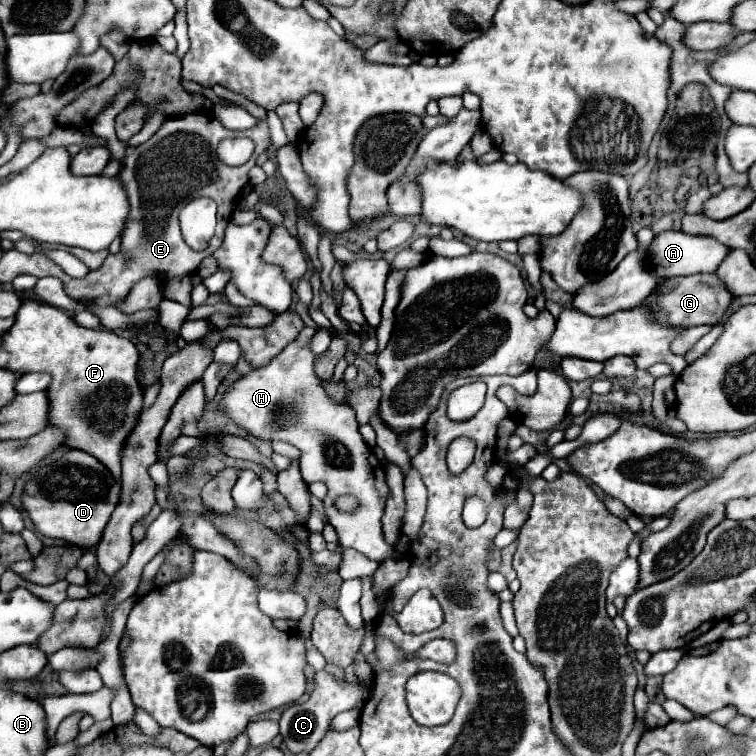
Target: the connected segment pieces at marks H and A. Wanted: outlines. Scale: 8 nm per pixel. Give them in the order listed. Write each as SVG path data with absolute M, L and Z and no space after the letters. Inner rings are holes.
M304 327L300 335L268 365L252 369L248 375L236 379L218 401L218 409L246 429L250 435L272 442L283 441L302 451L300 471L310 481L324 481L328 495L324 499L326 515L334 525L340 545L352 547L362 555L384 561L394 553L394 547L384 541L382 515L388 499L388 483L384 475L384 463L380 463L358 433L358 421L354 409L348 403L336 403L322 387L322 379L314 371L316 355L310 351L314 327ZM340 495L358 497L360 505L352 513L342 513L334 507L334 499Z
M644 227L636 233L636 237L638 237L638 245L644 247L644 249L652 243L650 245L652 267L656 267L656 271L660 271L660 275L664 275L664 277L694 275L694 273L716 273L718 265L730 253L730 249L726 245L722 245L720 241L716 241L710 235L690 235L690 233L684 233L684 231L664 231L664 233L656 235L656 239L654 239L652 229Z

